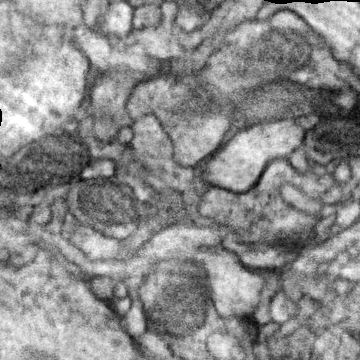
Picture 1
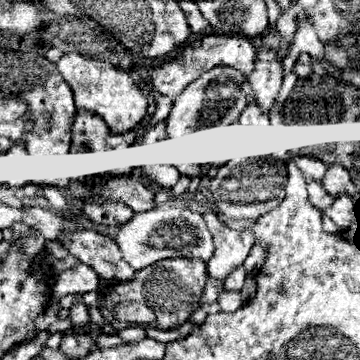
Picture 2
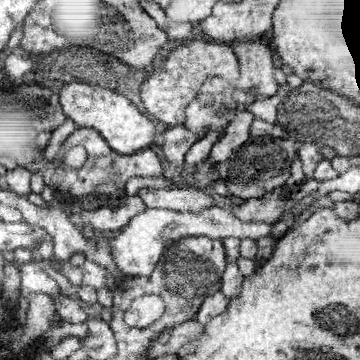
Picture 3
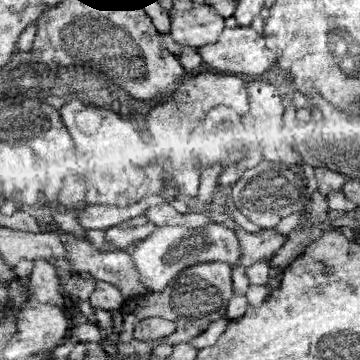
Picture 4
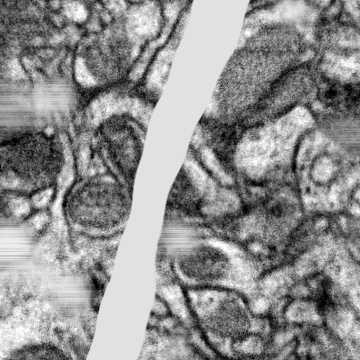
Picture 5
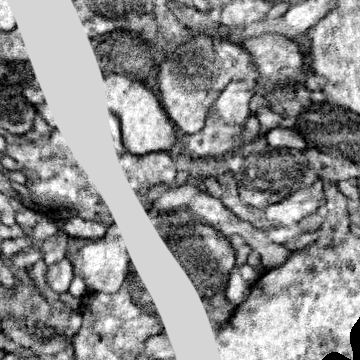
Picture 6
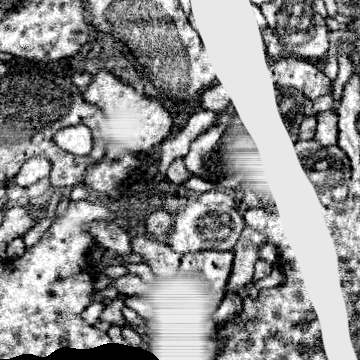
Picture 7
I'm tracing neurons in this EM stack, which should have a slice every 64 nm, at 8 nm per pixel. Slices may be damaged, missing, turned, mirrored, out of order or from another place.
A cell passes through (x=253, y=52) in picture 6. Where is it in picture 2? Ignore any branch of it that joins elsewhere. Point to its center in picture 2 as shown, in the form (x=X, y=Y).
(x=267, y=79)

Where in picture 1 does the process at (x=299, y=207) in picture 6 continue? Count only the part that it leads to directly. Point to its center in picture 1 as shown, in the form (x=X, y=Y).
(x=95, y=246)

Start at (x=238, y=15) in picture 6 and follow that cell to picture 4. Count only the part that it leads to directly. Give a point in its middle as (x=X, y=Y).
(x=196, y=25)

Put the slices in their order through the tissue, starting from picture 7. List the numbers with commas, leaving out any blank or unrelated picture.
7, 5, 2, 4, 3, 1, 6

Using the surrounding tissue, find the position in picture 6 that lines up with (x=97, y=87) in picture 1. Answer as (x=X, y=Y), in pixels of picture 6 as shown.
(x=296, y=55)

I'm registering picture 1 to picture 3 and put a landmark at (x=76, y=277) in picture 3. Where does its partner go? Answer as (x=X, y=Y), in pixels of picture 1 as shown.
(x=293, y=312)

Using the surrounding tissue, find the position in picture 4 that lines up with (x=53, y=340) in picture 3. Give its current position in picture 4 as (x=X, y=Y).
(x=58, y=353)

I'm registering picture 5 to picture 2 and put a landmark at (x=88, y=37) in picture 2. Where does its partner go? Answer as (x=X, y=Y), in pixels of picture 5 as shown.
(x=284, y=92)

